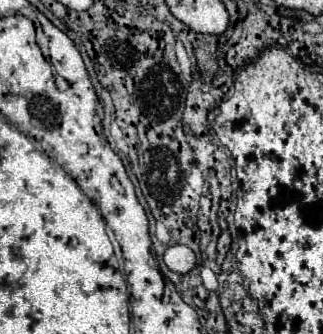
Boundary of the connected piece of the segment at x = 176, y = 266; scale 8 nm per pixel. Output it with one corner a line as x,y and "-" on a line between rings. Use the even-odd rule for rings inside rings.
173,244
165,250
163,254
163,262
169,270
177,272
177,274
187,274
195,268
197,260
195,260
195,254
189,246
183,246
183,244

